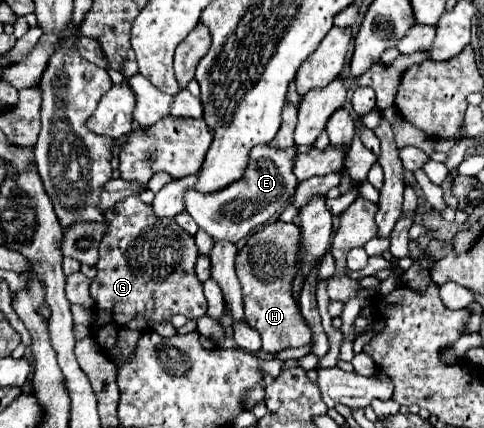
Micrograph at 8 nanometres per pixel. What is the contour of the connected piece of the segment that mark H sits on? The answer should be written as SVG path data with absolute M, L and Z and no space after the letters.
M273 222L263 230L255 232L247 244L239 250L235 266L237 278L243 290L245 302L245 318L247 322L261 334L263 352L279 352L285 348L301 348L311 342L311 332L303 318L299 316L299 308L291 298L291 280L295 276L295 246L297 246L297 224Z

